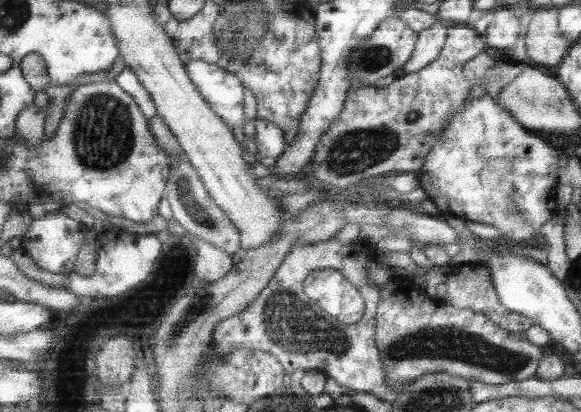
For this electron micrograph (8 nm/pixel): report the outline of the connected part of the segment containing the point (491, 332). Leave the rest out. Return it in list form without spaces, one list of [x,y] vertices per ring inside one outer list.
[[[391,267],[392,280],[387,284],[379,285],[381,294],[377,304],[374,334],[379,357],[383,362],[383,370],[387,374],[391,388],[397,388],[427,373],[449,373],[472,382],[489,385],[527,380],[534,376],[539,360],[545,356],[540,346],[535,346],[528,340],[519,339],[519,336],[497,326],[483,313],[474,313],[471,309],[459,310],[429,297],[412,282],[412,278],[397,277],[396,271],[398,270]]]

